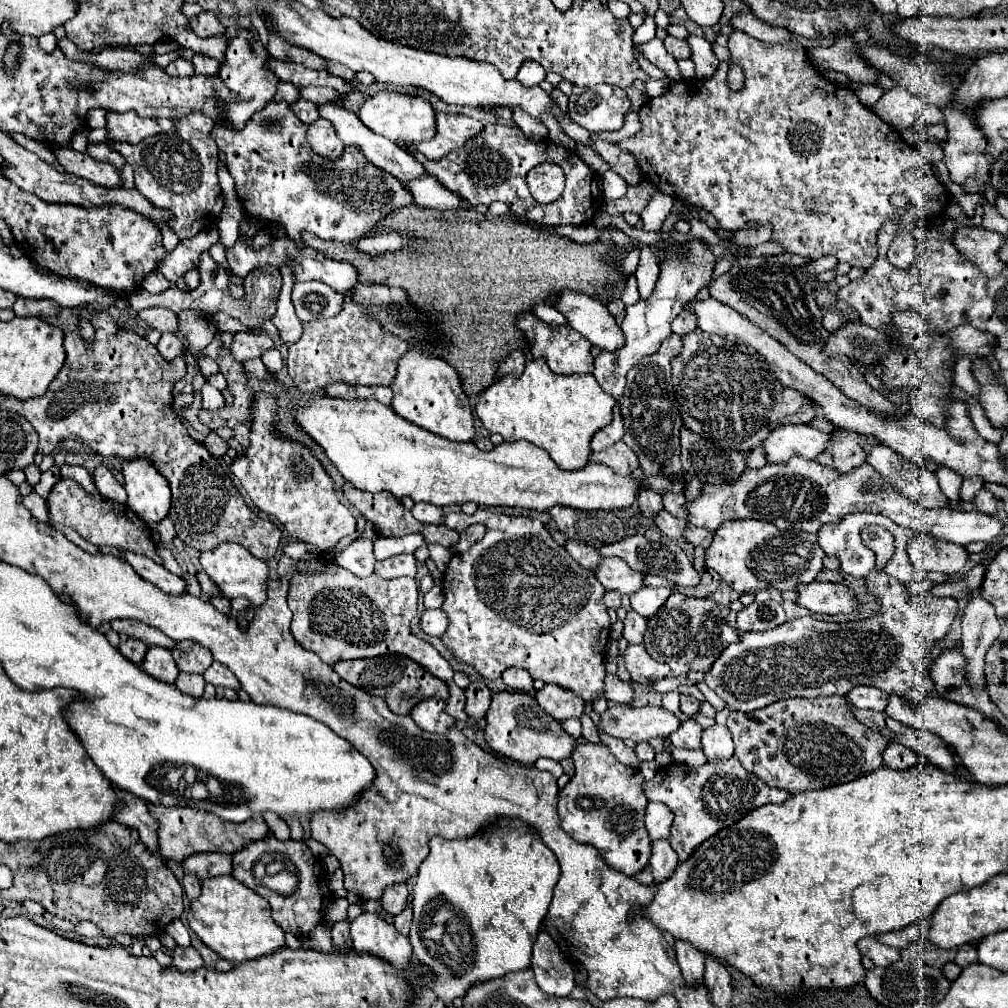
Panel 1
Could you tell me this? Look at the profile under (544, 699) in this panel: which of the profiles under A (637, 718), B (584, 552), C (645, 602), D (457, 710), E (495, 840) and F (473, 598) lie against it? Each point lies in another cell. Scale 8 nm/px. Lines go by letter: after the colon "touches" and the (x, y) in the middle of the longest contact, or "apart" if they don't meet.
A: apart
B: apart
C: apart
D: apart
E: apart
F: touches (569, 689)

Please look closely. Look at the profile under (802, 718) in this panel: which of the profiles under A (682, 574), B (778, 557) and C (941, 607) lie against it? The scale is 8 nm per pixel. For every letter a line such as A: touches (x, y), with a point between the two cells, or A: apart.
A: apart
B: apart
C: touches (787, 698)

